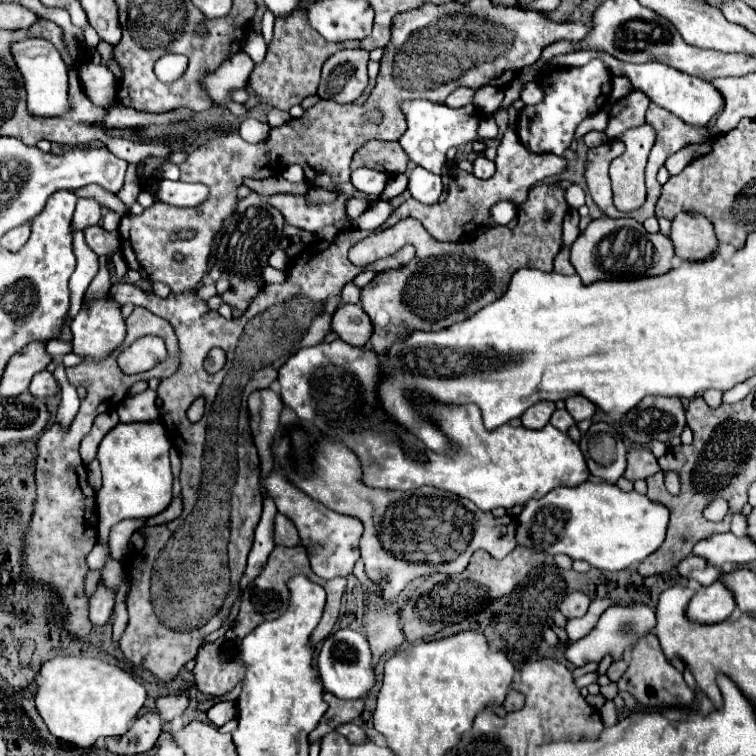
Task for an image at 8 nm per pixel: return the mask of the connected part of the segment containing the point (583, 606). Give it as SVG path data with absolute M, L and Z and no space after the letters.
M570 592L560 604L560 612L566 618L582 618L588 612L588 606L590 598L584 592Z

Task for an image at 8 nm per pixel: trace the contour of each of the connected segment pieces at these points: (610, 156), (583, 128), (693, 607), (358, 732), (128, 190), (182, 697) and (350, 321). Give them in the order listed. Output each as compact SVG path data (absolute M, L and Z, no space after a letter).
M608 140L606 144L588 148L588 154L586 154L584 180L586 180L588 192L590 192L592 200L598 204L598 208L610 218L620 218L620 210L616 210L612 204L608 166L616 156L620 156L624 151L625 146L622 142Z
M602 110L602 112L596 112L596 114L584 118L584 120L578 124L578 128L576 128L574 134L576 134L578 138L582 138L584 134L588 134L588 132L592 132L592 130L604 132L604 130L606 130L606 124L608 124L608 114Z
M722 580L712 582L710 586L702 586L688 604L688 618L700 624L714 624L726 620L736 608L736 600L732 592L728 592Z
M352 722L340 724L340 726L336 728L336 732L340 732L340 734L342 734L348 742L352 742L352 744L362 744L362 742L366 742L366 734L364 734L364 730L358 728L358 726L352 724Z
M130 164L128 166L128 172L126 172L126 182L124 182L124 188L116 194L128 208L136 202L136 196L140 192L140 182L138 182L138 176L136 176L136 164Z
M170 694L170 696L164 696L156 702L156 708L158 708L158 714L162 720L170 722L178 716L182 716L182 712L188 708L190 704L190 698L188 694Z
M344 304L332 318L334 332L352 346L366 346L372 336L370 316L358 304Z

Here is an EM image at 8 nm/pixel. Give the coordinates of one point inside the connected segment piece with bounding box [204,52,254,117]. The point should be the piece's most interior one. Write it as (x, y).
(233, 74)

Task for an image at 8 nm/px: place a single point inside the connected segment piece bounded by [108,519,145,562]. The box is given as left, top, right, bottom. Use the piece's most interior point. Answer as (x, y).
(120, 534)

